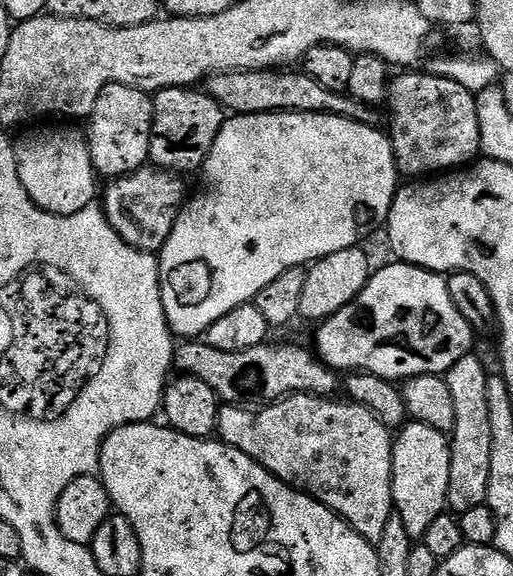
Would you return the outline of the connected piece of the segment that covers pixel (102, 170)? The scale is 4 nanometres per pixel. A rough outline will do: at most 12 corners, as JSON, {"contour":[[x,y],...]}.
{"contour":[[112,83],[87,120],[94,172],[149,163],[150,92]]}

